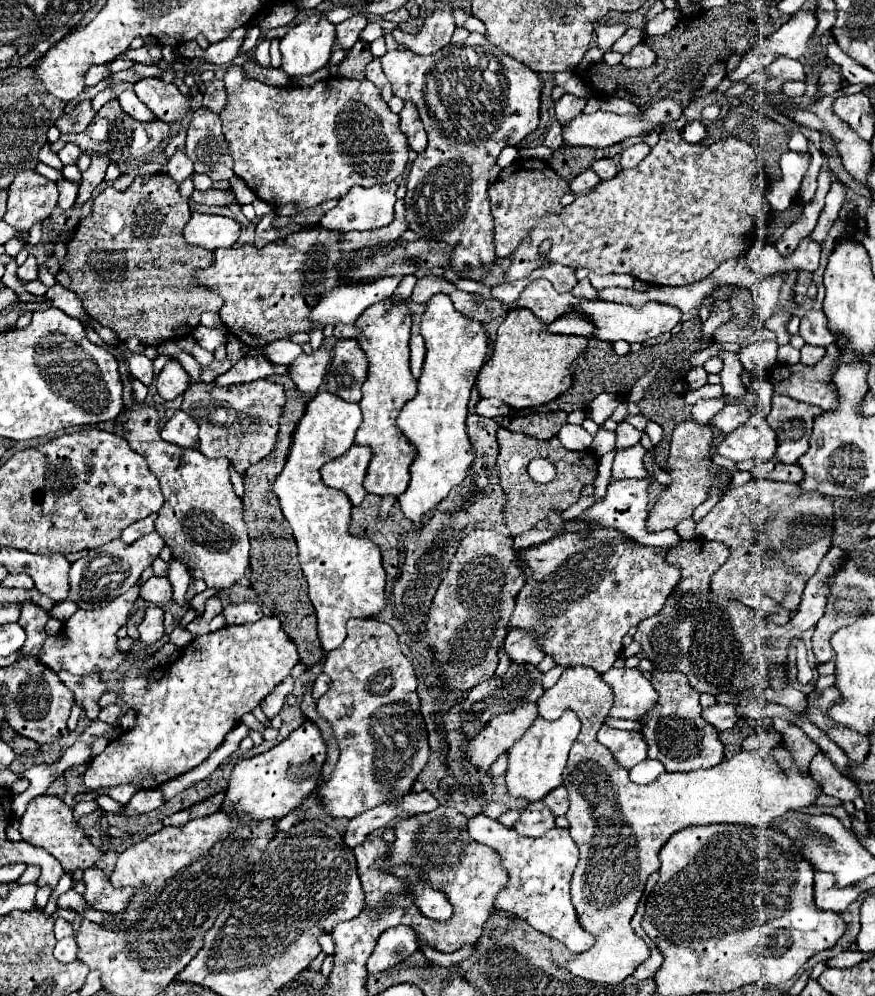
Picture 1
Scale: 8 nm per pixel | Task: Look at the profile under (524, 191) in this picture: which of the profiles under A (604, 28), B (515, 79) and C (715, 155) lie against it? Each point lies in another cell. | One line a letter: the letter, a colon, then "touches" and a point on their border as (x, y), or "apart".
A: apart
B: touches (491, 222)
C: touches (529, 233)

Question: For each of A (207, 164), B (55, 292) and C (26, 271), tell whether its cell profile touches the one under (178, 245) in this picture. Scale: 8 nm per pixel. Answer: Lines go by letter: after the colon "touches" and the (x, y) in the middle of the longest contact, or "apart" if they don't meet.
A: apart
B: touches (78, 299)
C: apart

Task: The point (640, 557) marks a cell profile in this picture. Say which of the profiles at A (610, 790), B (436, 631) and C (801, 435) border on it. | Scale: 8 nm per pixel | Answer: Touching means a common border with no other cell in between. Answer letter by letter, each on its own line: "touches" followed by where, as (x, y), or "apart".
A: touches (586, 665)
B: touches (515, 604)
C: apart

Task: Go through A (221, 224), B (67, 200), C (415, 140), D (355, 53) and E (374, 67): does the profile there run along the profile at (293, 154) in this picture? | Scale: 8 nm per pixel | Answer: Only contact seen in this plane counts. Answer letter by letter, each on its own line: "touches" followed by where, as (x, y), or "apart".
A: apart
B: apart
C: touches (402, 132)
D: touches (349, 78)
E: touches (377, 90)

